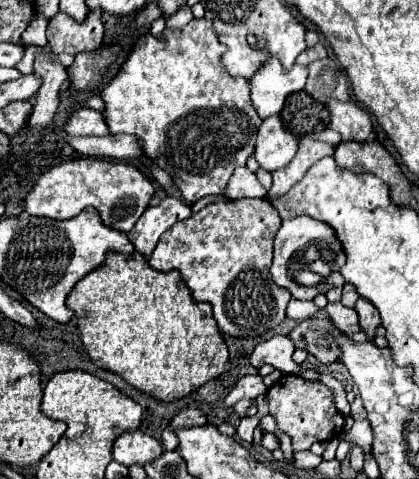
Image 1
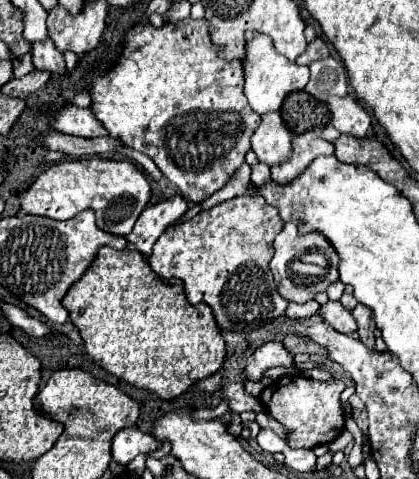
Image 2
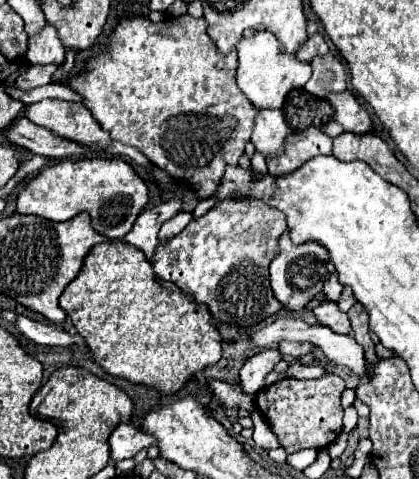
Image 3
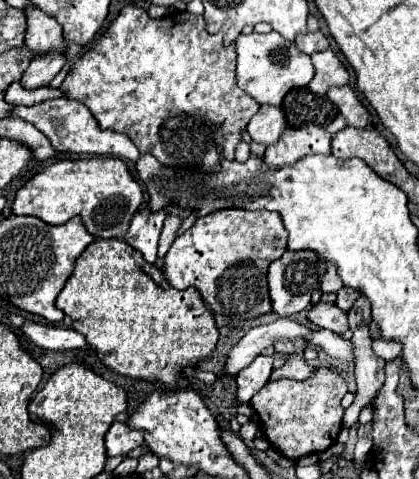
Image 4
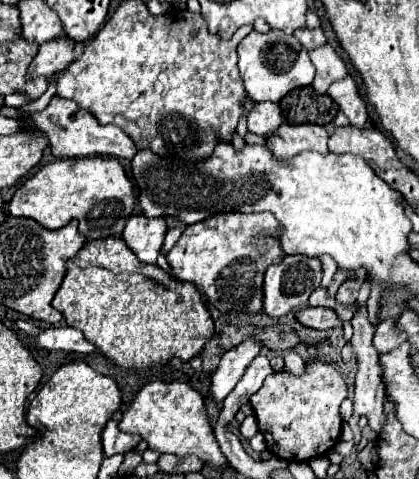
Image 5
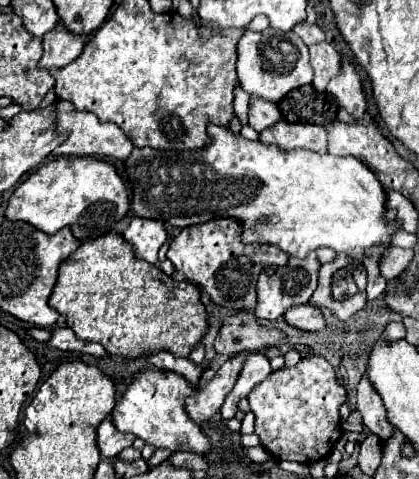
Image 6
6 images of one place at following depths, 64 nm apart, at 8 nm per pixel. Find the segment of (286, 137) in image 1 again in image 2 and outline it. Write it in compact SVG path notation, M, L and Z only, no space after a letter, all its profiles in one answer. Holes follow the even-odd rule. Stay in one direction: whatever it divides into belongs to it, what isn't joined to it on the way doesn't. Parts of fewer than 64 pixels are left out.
M280 112L262 116L262 122L252 136L252 150L256 152L258 160L270 168L286 162L292 156L292 134L284 126Z

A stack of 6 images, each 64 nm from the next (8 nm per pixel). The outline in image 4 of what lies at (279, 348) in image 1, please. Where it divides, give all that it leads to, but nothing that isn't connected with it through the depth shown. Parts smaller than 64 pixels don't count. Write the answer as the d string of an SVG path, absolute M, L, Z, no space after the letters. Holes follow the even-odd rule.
M260 354L260 356L256 356L256 360L252 364L248 364L244 370L238 372L238 376L236 376L238 404L250 402L250 398L268 382L270 372L272 372L272 364L274 364L274 356Z

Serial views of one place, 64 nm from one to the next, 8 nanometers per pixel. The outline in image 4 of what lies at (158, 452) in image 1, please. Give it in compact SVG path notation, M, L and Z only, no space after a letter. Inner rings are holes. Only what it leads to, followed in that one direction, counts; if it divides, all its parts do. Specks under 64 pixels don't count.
M116 420L106 434L106 454L112 456L128 456L132 450L144 446L144 434L128 428L126 422Z

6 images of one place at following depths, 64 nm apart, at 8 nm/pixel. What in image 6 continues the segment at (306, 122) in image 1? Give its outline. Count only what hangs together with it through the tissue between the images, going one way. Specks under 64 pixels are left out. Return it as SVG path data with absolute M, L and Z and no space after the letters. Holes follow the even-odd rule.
M302 86L298 90L288 92L278 108L282 118L288 122L308 122L318 126L330 126L336 120L338 104L328 92L316 92L312 86Z

